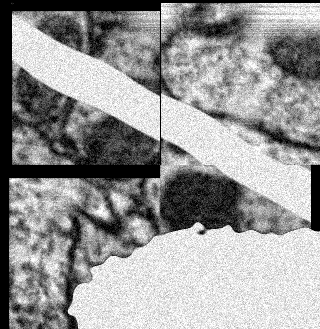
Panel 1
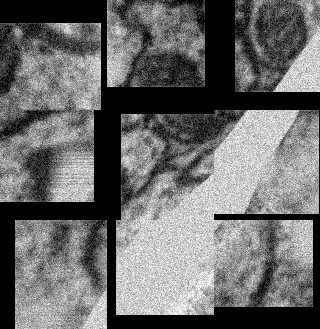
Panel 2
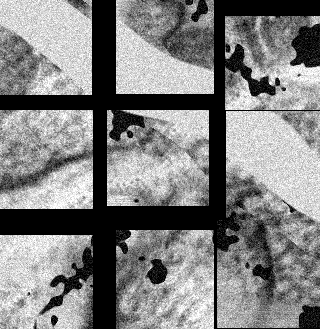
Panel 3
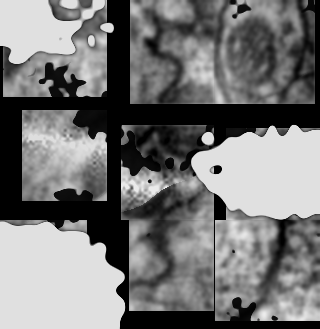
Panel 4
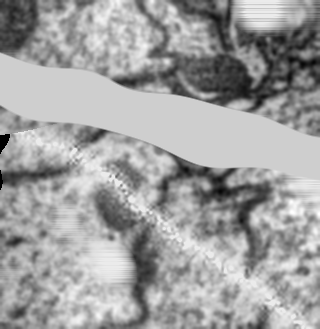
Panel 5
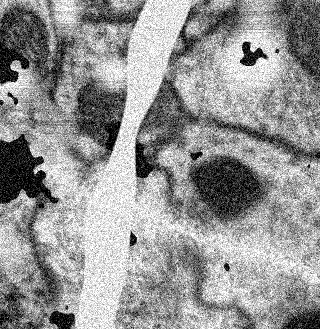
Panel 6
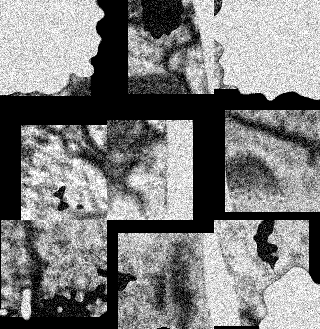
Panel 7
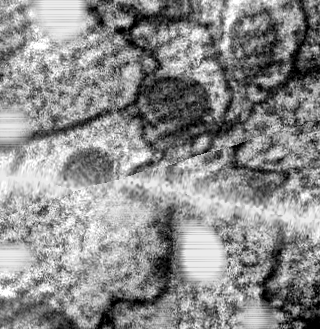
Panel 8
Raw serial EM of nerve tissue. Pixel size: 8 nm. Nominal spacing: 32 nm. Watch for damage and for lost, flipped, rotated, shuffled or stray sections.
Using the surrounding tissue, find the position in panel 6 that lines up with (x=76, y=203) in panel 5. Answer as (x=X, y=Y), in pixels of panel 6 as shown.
(x=289, y=193)

